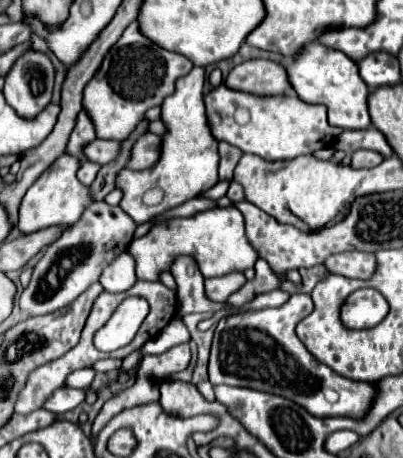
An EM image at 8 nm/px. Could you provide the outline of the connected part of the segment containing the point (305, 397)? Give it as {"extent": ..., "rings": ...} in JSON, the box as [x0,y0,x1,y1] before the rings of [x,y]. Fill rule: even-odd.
{"extent":[210,293,378,419],"rings":[[[296,293],[278,309],[258,309],[258,311],[242,311],[226,315],[218,321],[214,331],[214,343],[210,351],[210,383],[212,385],[232,385],[246,387],[264,393],[274,393],[294,401],[304,407],[314,417],[350,417],[364,419],[378,395],[378,387],[374,383],[352,381],[322,363],[316,363],[312,353],[298,339],[294,327],[300,319],[304,319],[314,309],[312,297],[308,293]],[[322,391],[336,391],[338,401],[326,401]]]}

